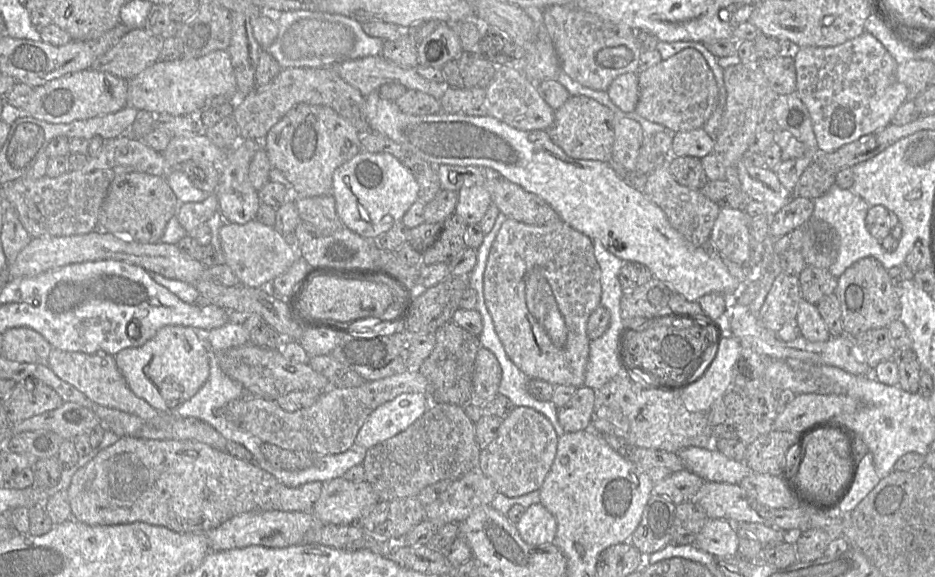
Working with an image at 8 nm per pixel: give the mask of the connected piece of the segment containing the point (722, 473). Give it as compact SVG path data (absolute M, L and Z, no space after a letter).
M688 447L677 452L685 469L704 481L740 484L752 471L744 461L727 458L714 447Z

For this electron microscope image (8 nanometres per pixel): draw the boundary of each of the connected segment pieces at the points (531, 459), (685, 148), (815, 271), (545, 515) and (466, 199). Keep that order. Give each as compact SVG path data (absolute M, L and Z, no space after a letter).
M515 407L503 420L496 438L479 455L479 471L488 478L498 493L509 498L539 491L554 462L558 437L549 420L539 412L527 407Z
M701 127L673 134L671 156L702 159L714 151L714 139Z
M806 266L799 275L801 295L810 304L817 304L823 297L835 292L838 278L828 269Z
M540 503L530 505L515 526L521 538L535 546L551 544L557 531L555 517Z
M465 186L458 192L455 214L467 225L476 225L481 222L491 204L490 194L483 186Z

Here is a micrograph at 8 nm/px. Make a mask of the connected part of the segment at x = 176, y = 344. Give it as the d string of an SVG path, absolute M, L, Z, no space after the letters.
M164 326L141 347L123 349L114 358L127 385L137 397L161 414L175 413L209 377L209 358L202 338L205 333L191 327Z

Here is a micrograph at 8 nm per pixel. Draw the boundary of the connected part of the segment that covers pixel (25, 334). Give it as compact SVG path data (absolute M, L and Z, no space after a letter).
M27 327L6 330L1 335L1 356L18 362L48 366L52 346L38 332Z

